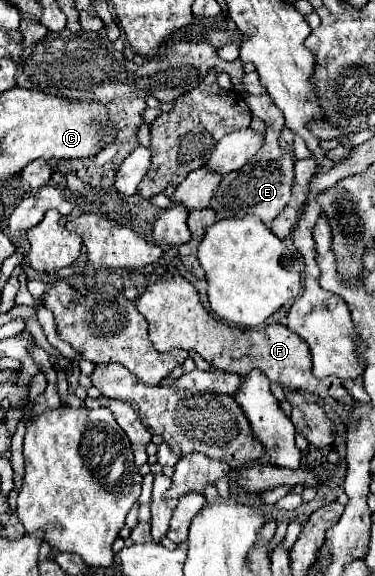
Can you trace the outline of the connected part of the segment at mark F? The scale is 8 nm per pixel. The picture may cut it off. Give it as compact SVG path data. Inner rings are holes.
M169 277L157 281L137 297L135 301L139 313L149 323L149 337L157 351L169 349L193 349L197 351L209 365L221 371L231 371L237 375L247 375L251 369L259 367L271 383L279 383L285 389L303 389L317 397L331 397L341 403L351 403L353 399L343 389L339 379L315 379L311 373L311 349L305 341L295 335L289 327L281 323L271 323L267 327L257 329L239 329L225 325L211 317L195 291L195 287L183 277Z

